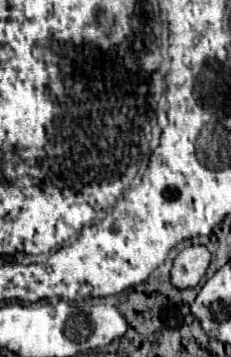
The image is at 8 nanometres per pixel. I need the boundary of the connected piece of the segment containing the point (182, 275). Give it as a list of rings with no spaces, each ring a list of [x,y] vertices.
[[[187,246],[177,254],[171,268],[171,284],[179,290],[195,288],[209,266],[211,254],[205,246]]]

